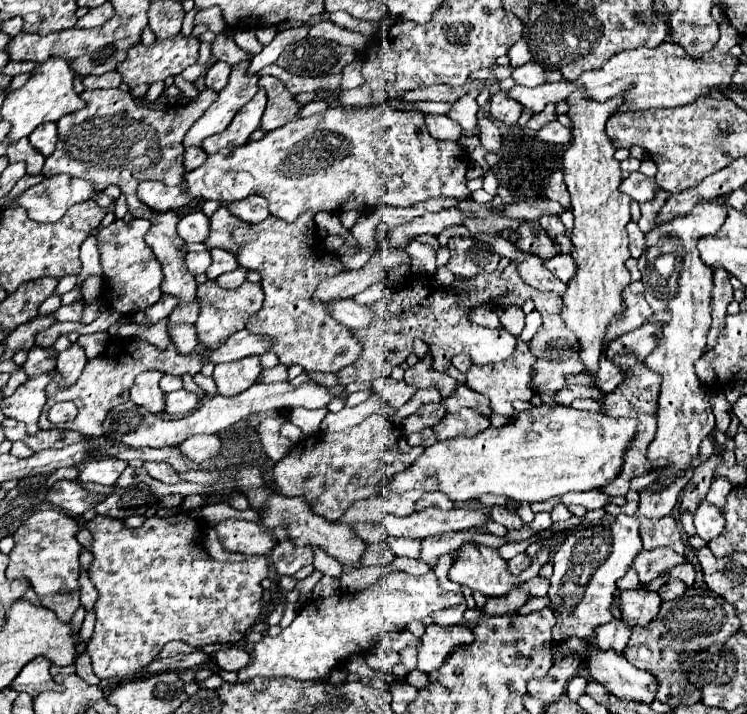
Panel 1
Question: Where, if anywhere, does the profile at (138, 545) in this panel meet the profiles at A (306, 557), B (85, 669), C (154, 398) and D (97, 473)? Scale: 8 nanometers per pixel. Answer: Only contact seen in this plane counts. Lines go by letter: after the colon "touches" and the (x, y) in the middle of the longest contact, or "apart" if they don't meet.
A: touches (270, 563)
B: touches (91, 664)
C: apart
D: apart

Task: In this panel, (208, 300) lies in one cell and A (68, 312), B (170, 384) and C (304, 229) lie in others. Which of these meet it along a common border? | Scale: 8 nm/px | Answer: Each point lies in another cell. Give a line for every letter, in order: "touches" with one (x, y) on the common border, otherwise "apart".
A: apart
B: apart
C: touches (261, 305)

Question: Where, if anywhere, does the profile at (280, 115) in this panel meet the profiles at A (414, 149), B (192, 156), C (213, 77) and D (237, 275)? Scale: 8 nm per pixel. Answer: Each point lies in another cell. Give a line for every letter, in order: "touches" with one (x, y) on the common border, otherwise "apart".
A: touches (283, 125)
B: apart
C: apart
D: apart

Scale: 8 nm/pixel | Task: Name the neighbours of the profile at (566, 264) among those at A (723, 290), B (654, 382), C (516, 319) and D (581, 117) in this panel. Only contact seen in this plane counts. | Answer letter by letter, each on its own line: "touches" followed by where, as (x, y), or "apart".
A: apart
B: apart
C: apart
D: touches (577, 267)

